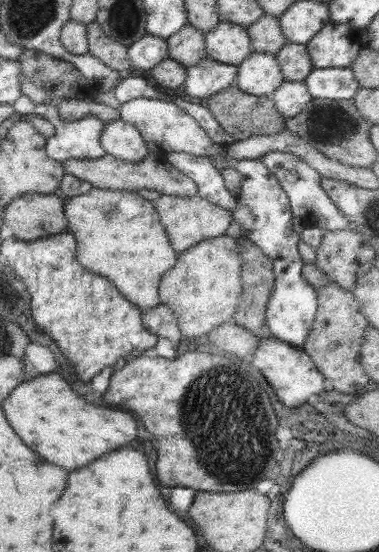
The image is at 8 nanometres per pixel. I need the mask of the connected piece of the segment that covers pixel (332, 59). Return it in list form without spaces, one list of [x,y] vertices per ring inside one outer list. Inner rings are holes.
[[[328,22],[305,45],[315,69],[347,68],[363,47],[361,32],[347,24]]]

